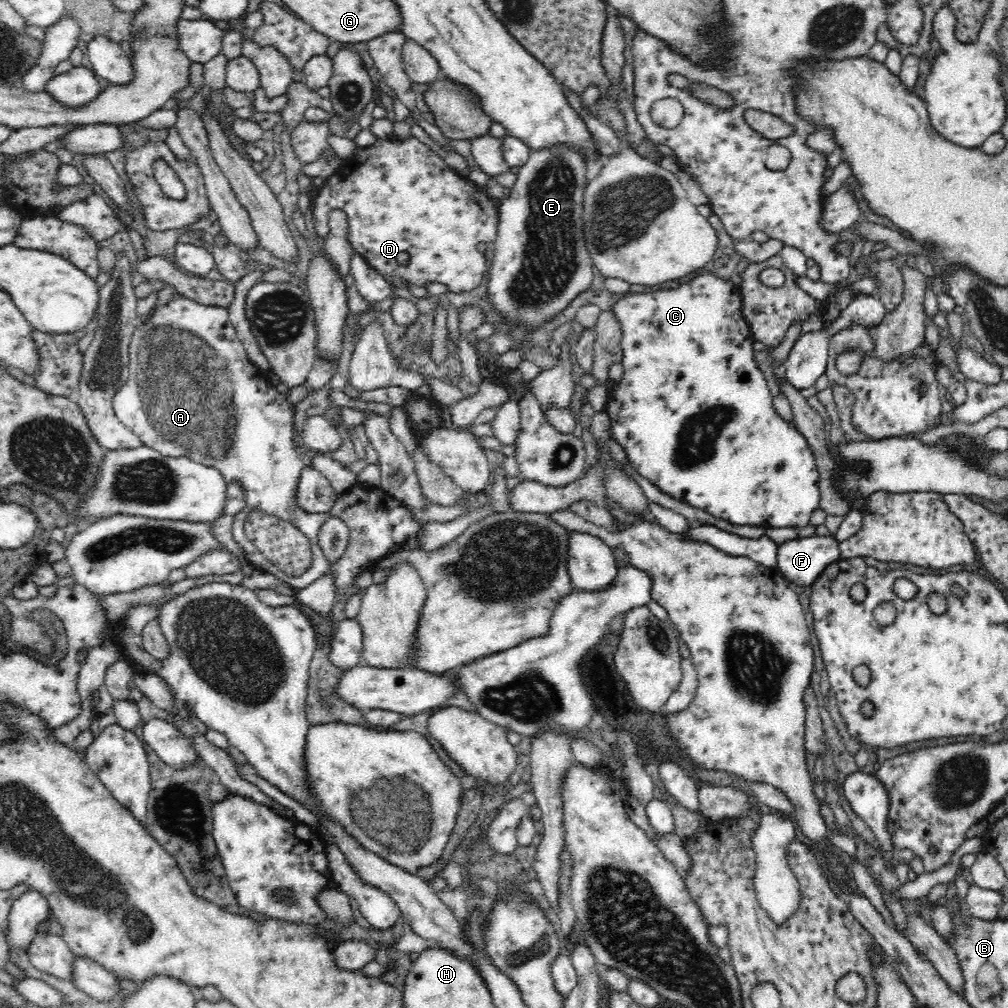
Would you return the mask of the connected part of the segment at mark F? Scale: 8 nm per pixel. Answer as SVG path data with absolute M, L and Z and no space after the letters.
M834 536L796 537L777 546L776 566L790 583L810 586L833 562L841 559Z

